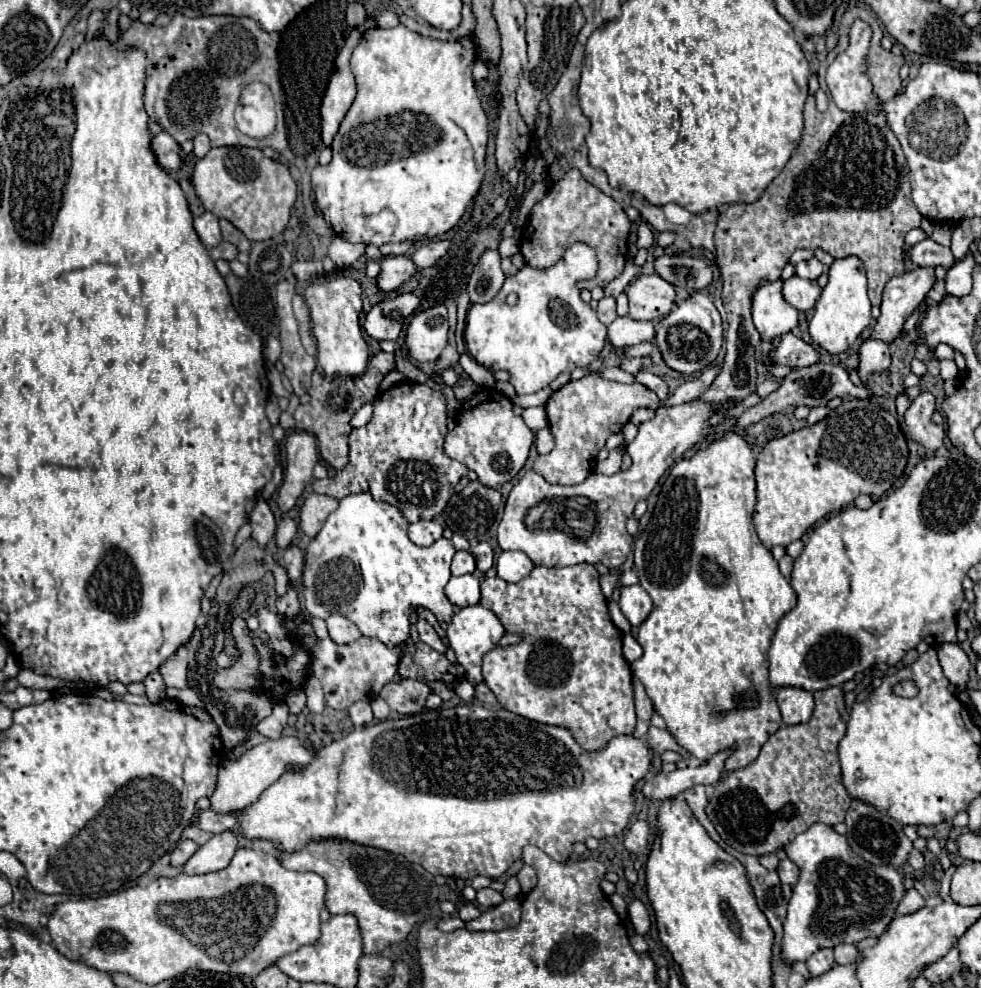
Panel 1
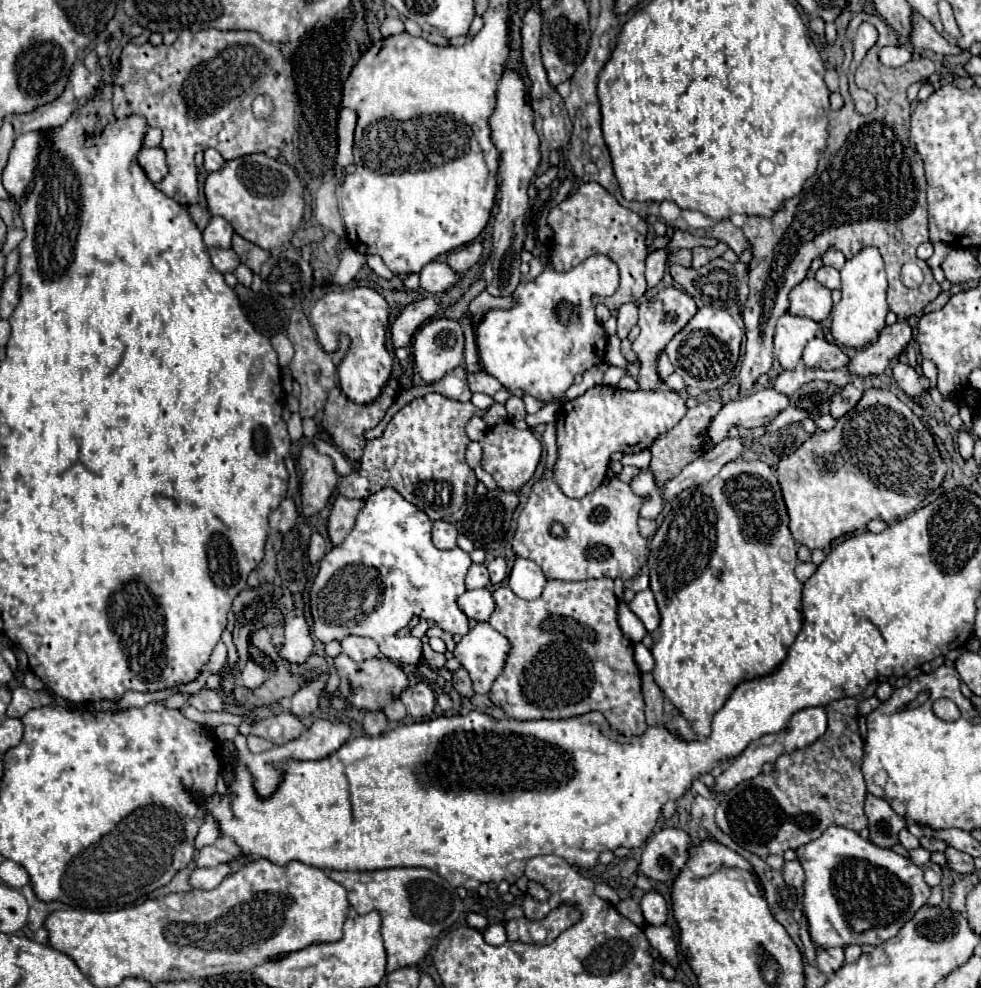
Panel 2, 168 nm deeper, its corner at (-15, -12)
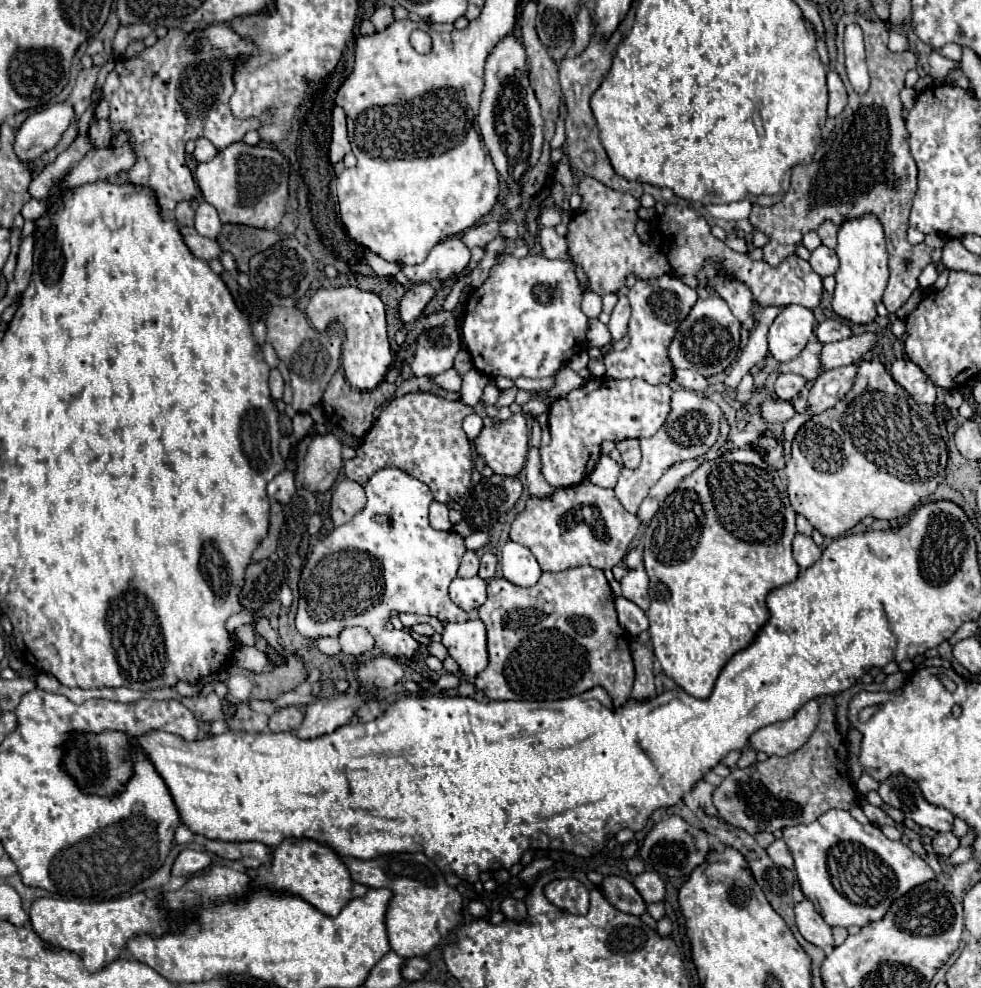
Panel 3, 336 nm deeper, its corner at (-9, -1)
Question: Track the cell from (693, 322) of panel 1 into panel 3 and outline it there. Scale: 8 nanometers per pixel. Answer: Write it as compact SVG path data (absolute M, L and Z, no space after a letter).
M720 297L698 299L688 317L676 331L668 349L674 369L690 369L704 377L718 375L736 361L740 345L740 321L732 315L726 301Z

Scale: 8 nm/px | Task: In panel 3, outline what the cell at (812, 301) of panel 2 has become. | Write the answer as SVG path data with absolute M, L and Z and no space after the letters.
M584 177L578 185L578 193L582 195L582 205L572 217L568 225L568 247L570 255L580 267L586 271L590 281L590 291L598 295L618 293L624 287L628 273L634 273L636 279L656 279L660 275L674 275L682 279L686 285L698 289L702 295L712 295L714 291L708 285L698 281L698 271L704 261L710 259L718 265L722 275L734 277L748 285L752 291L754 303L760 307L768 305L802 305L806 309L814 309L822 297L822 279L812 271L810 263L800 259L796 253L786 257L780 265L768 265L766 261L752 261L744 253L732 251L724 241L716 239L710 233L710 225L706 219L690 207L682 207L670 203L664 215L658 219L656 231L648 241L640 241L634 231L636 225L636 209L638 201L630 193L614 191L592 177Z

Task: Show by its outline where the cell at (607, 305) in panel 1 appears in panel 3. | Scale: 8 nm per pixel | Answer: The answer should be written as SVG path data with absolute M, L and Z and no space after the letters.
M618 293L618 303L616 303L616 307L614 307L612 315L610 315L610 323L608 323L608 329L610 329L610 335L612 335L612 343L620 341L626 335L628 319L630 319L628 297L624 293Z

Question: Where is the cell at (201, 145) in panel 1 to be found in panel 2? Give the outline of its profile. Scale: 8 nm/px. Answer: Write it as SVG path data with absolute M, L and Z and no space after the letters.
M208 148L208 150L204 152L204 168L206 168L208 172L220 170L222 164L224 164L224 158L222 158L220 152L216 152L214 148Z

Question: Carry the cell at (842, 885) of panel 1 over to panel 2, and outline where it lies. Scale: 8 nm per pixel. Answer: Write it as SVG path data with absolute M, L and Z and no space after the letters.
M832 826L818 840L808 842L796 850L798 862L806 872L804 884L804 916L808 920L808 932L816 948L834 948L846 944L880 946L900 932L900 928L912 920L912 916L926 904L930 886L924 882L924 872L910 860L892 850L878 848L868 840L862 840L856 832Z

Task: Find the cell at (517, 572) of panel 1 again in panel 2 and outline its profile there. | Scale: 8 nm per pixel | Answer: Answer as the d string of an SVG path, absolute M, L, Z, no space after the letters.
M516 558L514 568L510 572L510 588L524 600L534 600L542 594L546 578L542 568L526 558Z

